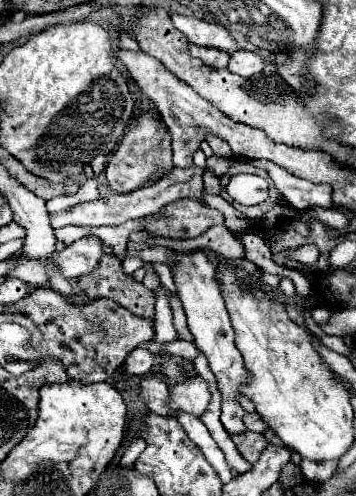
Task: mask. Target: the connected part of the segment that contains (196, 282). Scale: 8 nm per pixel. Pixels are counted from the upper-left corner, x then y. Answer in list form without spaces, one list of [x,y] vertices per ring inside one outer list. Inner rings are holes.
[[[193,251],[193,253],[173,253],[171,263],[173,271],[173,281],[177,285],[177,295],[185,307],[187,313],[187,325],[189,331],[195,337],[197,347],[207,355],[209,367],[217,377],[219,391],[223,393],[223,403],[221,403],[221,423],[227,433],[241,433],[245,431],[243,425],[243,407],[239,405],[239,387],[247,381],[247,369],[243,365],[243,357],[239,349],[235,347],[235,333],[225,309],[225,301],[219,293],[217,281],[215,281],[215,265],[207,259],[203,251]]]

